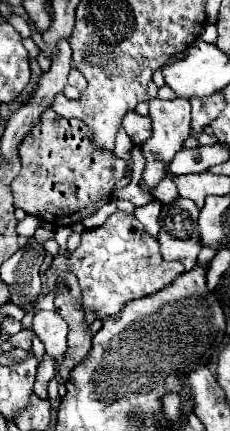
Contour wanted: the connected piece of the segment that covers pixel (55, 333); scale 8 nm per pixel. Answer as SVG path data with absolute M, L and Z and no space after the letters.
M37 311L33 317L33 333L43 341L45 351L57 359L67 349L67 323L55 311Z

